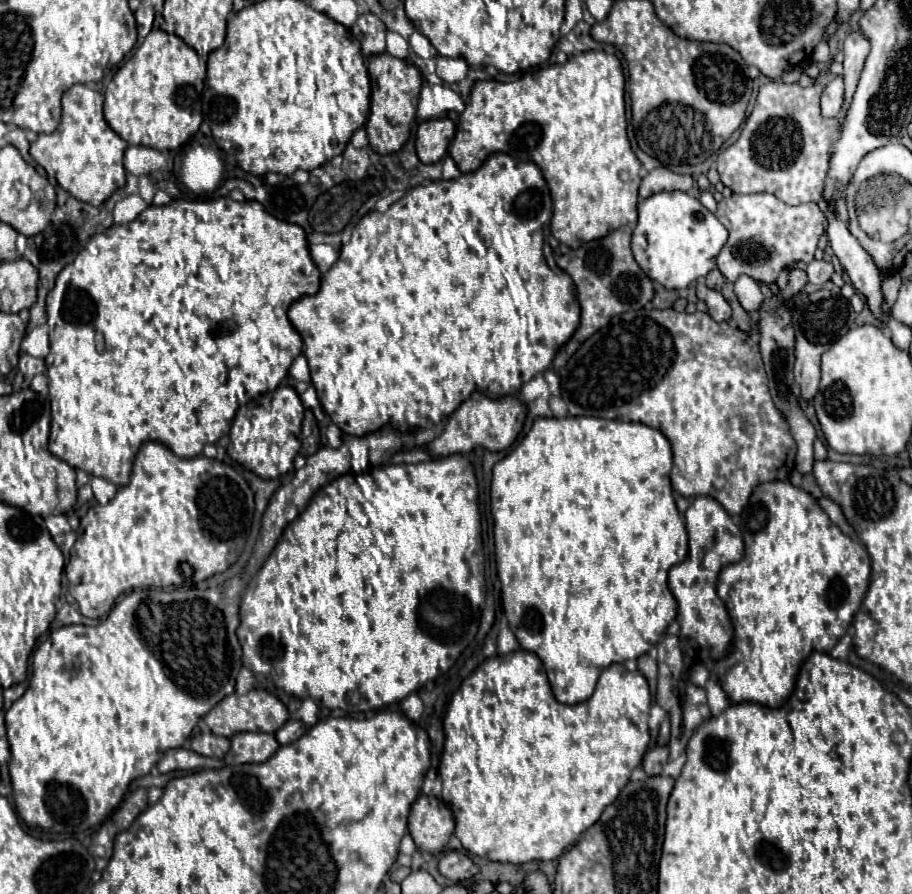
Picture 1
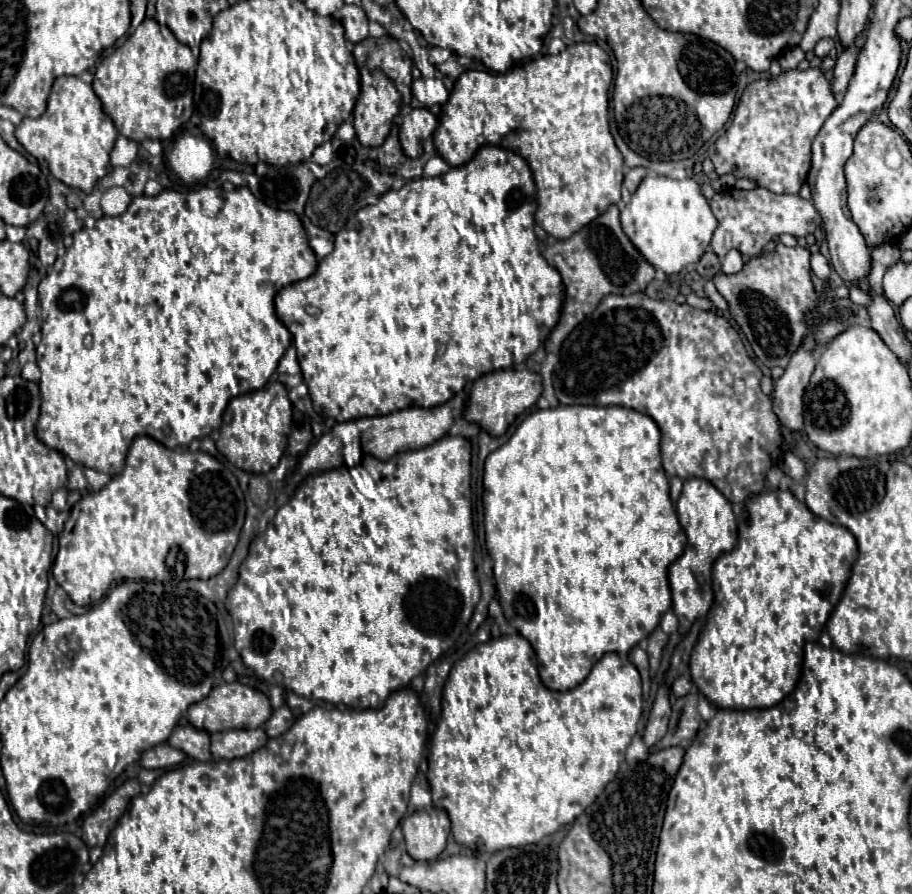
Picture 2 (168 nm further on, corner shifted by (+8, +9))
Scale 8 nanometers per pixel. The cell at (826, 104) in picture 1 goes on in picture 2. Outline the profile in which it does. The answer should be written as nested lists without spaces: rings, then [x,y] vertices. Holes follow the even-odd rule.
[[[854,46],[854,50],[844,50],[838,60],[836,60],[836,66],[832,70],[832,92],[834,94],[840,94],[846,90],[852,74],[854,74],[854,62],[856,62],[856,54],[858,54],[858,46]]]

